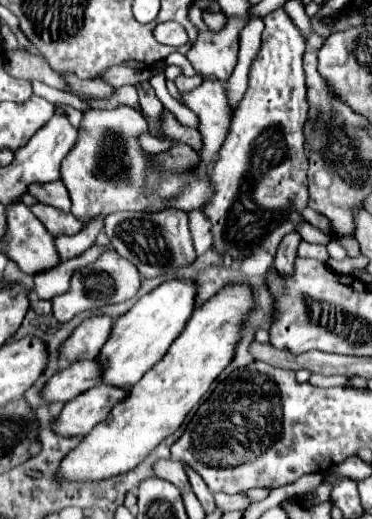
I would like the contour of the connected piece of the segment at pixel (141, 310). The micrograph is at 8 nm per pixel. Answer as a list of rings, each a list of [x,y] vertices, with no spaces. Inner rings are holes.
[[[165,280],[153,292],[143,296],[127,314],[117,318],[107,344],[97,356],[97,362],[103,370],[101,382],[125,388],[137,384],[137,380],[141,380],[141,376],[165,356],[171,342],[183,332],[195,308],[195,296],[195,280]]]

